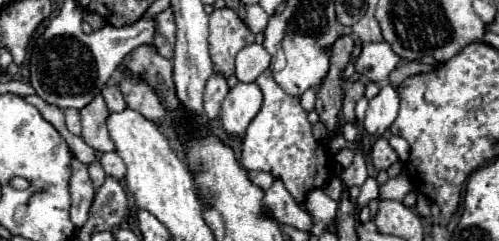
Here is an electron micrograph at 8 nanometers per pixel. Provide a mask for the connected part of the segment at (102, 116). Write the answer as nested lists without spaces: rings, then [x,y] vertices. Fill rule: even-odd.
[[[98,93],[98,97],[94,97],[94,101],[90,105],[86,105],[84,109],[80,109],[80,117],[82,117],[82,139],[92,145],[96,151],[114,151],[114,143],[112,139],[106,135],[106,119],[108,119],[110,111],[102,97]],[[108,143],[108,147],[106,147]]]

